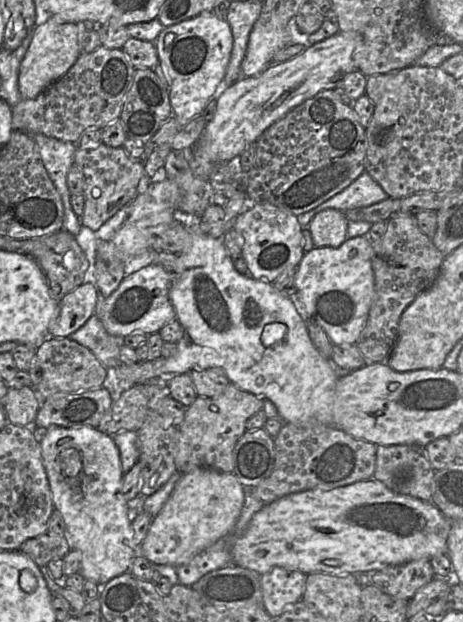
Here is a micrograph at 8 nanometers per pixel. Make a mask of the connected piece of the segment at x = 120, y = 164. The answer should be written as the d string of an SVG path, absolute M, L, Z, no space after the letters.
M101 143L94 149L77 148L74 164L83 172L85 186L84 210L80 216L81 225L97 231L122 207L129 204L137 195L137 187L145 175L144 159L134 159L123 147L110 147Z

